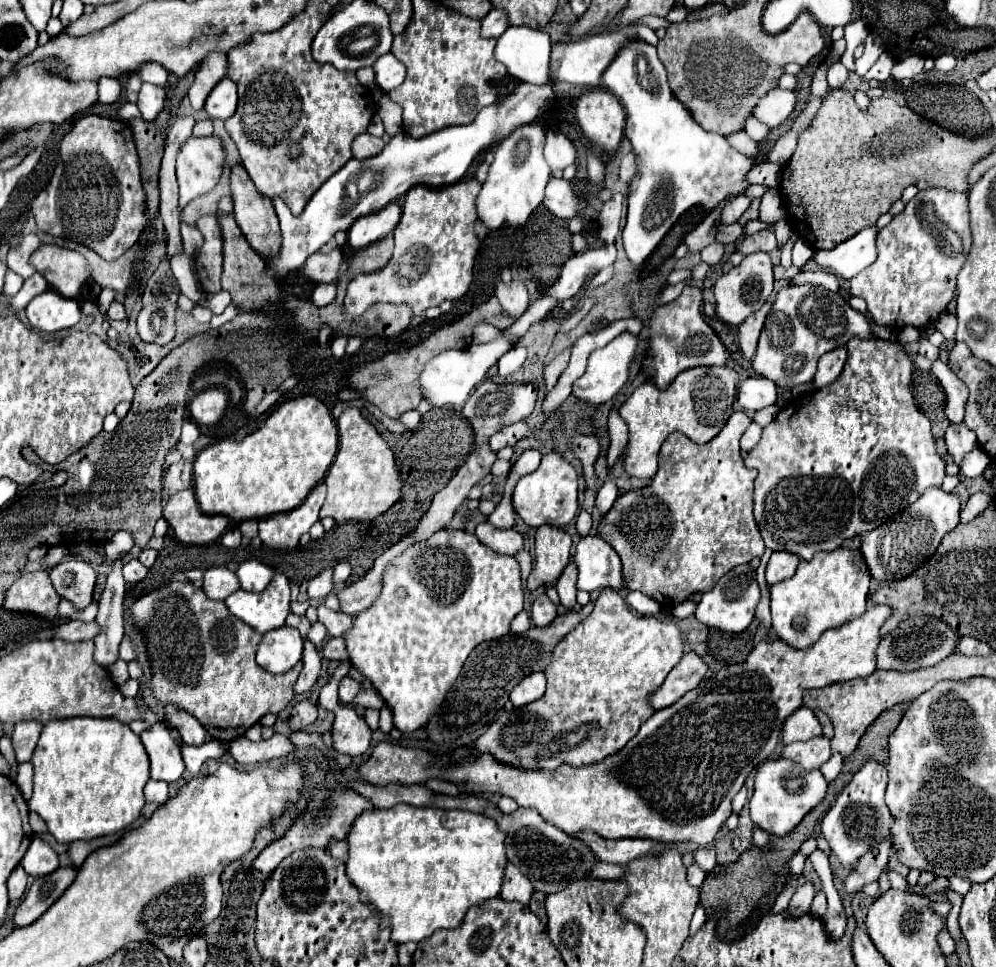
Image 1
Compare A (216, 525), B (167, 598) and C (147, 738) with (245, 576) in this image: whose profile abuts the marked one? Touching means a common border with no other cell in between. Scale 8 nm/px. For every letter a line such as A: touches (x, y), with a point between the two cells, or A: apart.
A: apart
B: apart
C: apart

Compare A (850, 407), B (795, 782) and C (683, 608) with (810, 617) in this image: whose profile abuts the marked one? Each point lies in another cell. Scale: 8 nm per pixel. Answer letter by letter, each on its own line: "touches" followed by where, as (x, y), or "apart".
A: touches (820, 551)
B: apart
C: apart

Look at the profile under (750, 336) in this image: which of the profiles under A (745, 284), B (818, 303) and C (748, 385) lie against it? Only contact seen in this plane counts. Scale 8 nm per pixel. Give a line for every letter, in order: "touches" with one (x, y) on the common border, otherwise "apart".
A: touches (753, 312)
B: touches (760, 331)
C: apart

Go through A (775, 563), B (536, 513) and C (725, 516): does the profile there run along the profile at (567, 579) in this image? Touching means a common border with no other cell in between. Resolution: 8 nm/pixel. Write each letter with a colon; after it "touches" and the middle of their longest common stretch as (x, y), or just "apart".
A: apart
B: apart
C: apart

